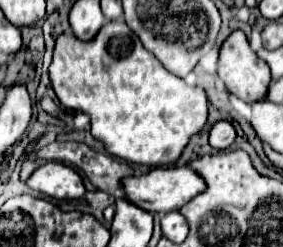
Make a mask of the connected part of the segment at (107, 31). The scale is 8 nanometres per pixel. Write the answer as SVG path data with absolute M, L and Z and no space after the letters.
M123 19L109 21L101 27L93 41L79 41L71 31L57 37L53 63L49 67L51 85L67 109L83 111L91 117L91 135L101 141L109 155L129 163L163 167L175 163L191 137L207 123L207 95L199 87L187 85L183 79L171 75L159 61L149 53Z

